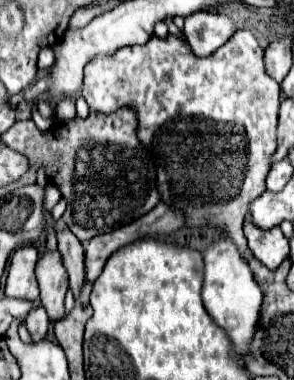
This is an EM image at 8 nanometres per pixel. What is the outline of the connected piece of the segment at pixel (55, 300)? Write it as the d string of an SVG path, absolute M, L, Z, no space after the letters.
M58 252L42 254L36 266L36 278L40 284L40 302L46 306L50 320L62 320L66 316L64 296L68 290L68 278Z

